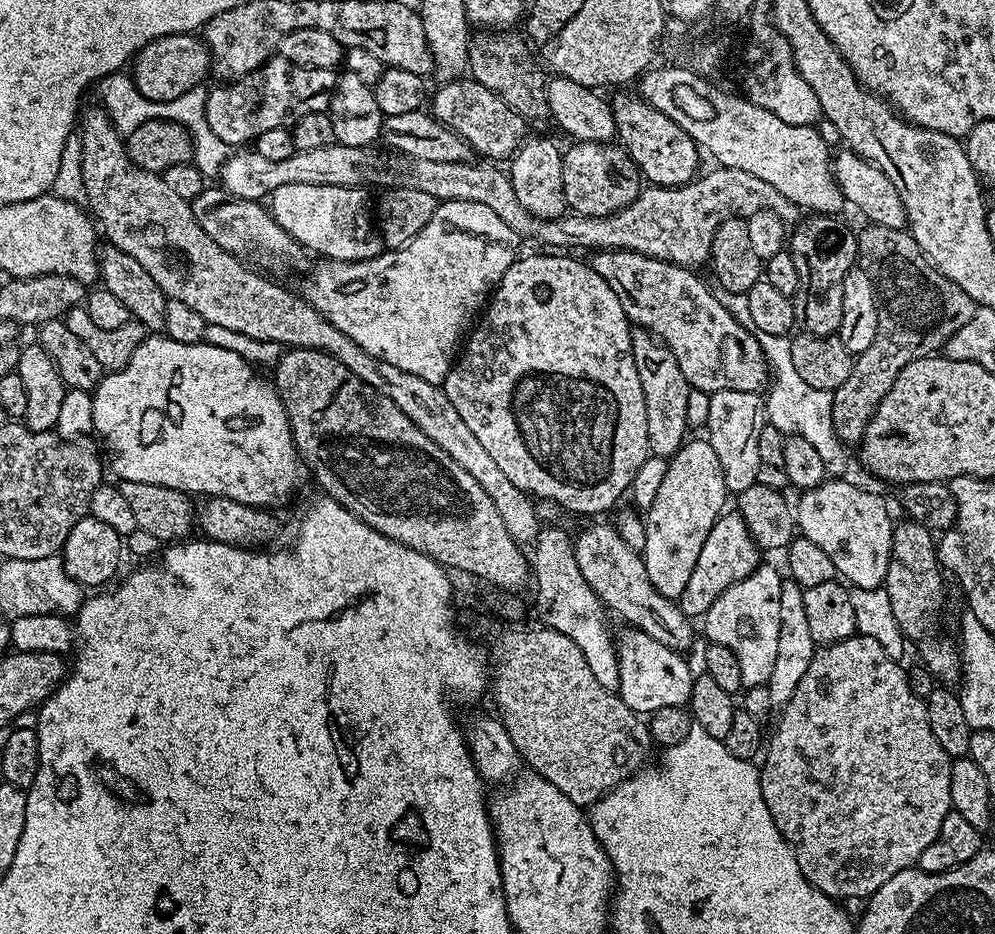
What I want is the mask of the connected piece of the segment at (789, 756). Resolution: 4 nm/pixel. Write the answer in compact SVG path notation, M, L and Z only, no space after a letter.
M857 634L842 642L817 647L806 674L802 674L802 682L798 682L798 690L794 690L788 703L783 705L781 712L784 713L776 724L776 733L773 734L772 741L770 736L763 753L764 764L760 768L762 798L766 798L766 806L770 806L770 814L778 830L794 850L794 858L798 858L798 870L802 870L806 882L837 902L863 901L873 896L882 882L890 882L894 874L913 867L919 861L922 850L926 850L926 846L938 838L938 830L942 830L942 818L946 818L946 814L952 811L950 770L953 757L948 756L942 746L938 746L938 738L934 738L930 731L928 705L910 690L907 671L900 667L901 661L890 658L890 654L886 654L886 650L882 650L882 646L878 646L878 642L869 636Z

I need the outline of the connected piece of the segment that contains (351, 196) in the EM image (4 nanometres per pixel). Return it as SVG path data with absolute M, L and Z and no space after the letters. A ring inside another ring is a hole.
M278 186L270 197L270 211L273 218L309 253L317 252L317 257L326 260L369 260L385 251L383 240L374 223L374 212L364 201L363 187L353 186Z

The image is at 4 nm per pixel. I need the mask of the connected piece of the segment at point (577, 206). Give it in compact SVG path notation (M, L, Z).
M581 140L571 145L573 148L563 149L562 194L565 205L578 216L608 216L612 212L622 210L634 202L634 198L642 191L642 177L636 163L628 157L623 147L612 142L599 144L593 140Z

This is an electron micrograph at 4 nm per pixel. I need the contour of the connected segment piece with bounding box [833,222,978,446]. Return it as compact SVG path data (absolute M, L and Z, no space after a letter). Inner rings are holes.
M871 222L863 226L856 237L856 258L876 287L880 306L878 334L874 334L872 345L855 357L850 378L833 392L833 430L845 446L859 445L864 439L864 427L894 386L900 371L916 357L935 353L974 318L978 307L962 286L943 276L925 258L911 232Z

